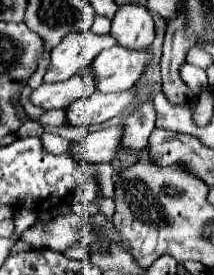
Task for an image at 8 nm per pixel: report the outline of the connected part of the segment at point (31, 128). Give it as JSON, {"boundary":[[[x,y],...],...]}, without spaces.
{"boundary":[[[28,120],[24,125],[16,132],[19,138],[26,138],[30,136],[40,136],[44,132],[43,126],[37,122]]]}

